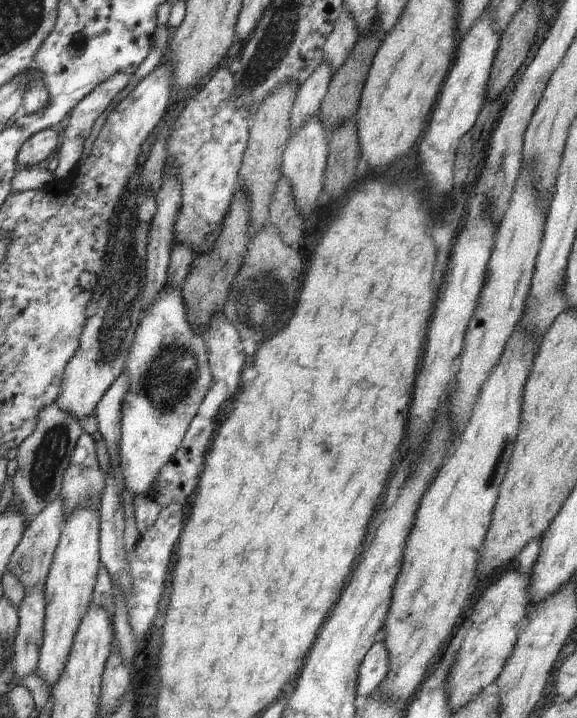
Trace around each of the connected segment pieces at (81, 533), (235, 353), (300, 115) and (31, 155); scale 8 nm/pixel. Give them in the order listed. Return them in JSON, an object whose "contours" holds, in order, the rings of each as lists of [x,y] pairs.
{"contours":[[[[99,507],[76,508],[76,512],[67,515],[46,577],[44,638],[35,673],[50,686],[50,692],[66,666],[78,627],[91,607],[97,574],[102,565],[99,557],[99,524]]],[[[218,312],[212,316],[204,336],[212,380],[222,380],[226,390],[233,395],[241,386],[240,376],[246,358],[240,335],[226,315]]],[[[321,62],[314,74],[298,88],[292,110],[290,110],[290,134],[294,134],[310,116],[318,116],[319,110],[328,92],[332,68]]],[[[45,128],[35,132],[22,146],[18,152],[17,160],[22,166],[29,168],[46,160],[48,156],[55,154],[58,144],[58,135],[54,130]]]]}

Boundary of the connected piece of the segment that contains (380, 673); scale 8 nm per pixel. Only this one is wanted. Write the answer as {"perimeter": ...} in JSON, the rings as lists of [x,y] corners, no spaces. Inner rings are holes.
{"perimeter":[[[383,641],[374,643],[358,668],[356,696],[368,698],[379,690],[388,674],[388,664],[390,664],[388,650],[386,650]]]}

